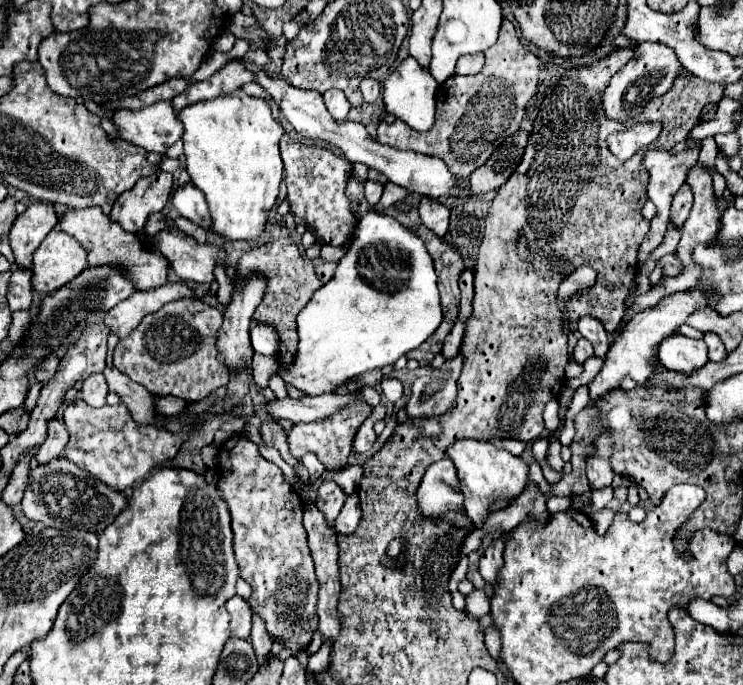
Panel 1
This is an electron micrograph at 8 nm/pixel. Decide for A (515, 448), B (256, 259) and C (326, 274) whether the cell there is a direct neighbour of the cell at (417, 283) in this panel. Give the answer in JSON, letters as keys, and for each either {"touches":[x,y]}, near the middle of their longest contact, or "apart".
{"A":"apart","B":{"touches":[296,326]},"C":{"touches":[333,275]}}

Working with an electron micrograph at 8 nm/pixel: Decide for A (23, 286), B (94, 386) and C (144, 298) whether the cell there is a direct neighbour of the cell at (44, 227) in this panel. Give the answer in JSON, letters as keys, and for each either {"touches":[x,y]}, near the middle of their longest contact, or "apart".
{"A":{"touches":[22,269]},"B":"apart","C":"apart"}

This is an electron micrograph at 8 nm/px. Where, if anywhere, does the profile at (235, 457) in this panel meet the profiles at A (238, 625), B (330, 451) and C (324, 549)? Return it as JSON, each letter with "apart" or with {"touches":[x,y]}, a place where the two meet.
{"A":{"touches":[249,606]},"B":"apart","C":{"touches":[313,565]}}

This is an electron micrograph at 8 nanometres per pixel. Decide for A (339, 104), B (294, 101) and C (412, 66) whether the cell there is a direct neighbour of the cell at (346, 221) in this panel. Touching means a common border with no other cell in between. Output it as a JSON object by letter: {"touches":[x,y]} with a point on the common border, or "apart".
{"A":"apart","B":{"touches":[348,159]},"C":"apart"}

